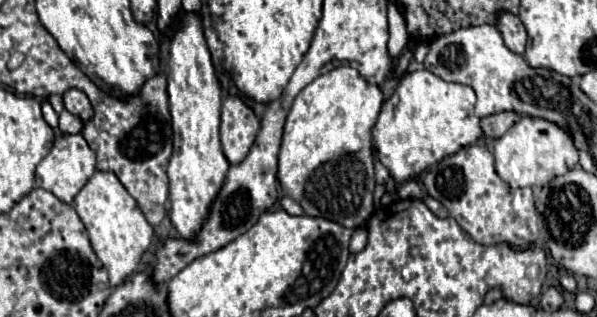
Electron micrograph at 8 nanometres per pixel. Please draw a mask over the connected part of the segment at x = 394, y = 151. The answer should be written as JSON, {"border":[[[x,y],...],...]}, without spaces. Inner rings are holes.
{"border":[[[428,70],[406,74],[394,94],[384,102],[372,130],[380,162],[396,182],[406,182],[460,148],[476,144],[482,138],[482,126],[474,114],[474,104],[476,94],[470,86],[444,82]]]}

